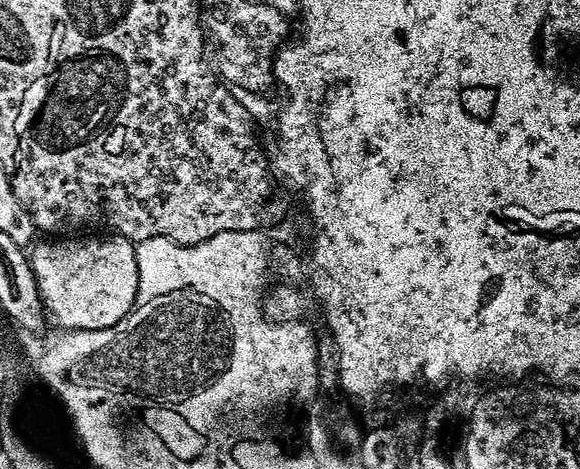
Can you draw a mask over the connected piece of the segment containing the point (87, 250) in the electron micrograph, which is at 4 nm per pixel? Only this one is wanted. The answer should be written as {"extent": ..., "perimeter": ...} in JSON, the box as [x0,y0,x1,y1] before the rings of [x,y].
{"extent":[28,236,137,331],"perimeter":[[[73,236],[45,240],[49,242],[38,241],[28,255],[41,301],[48,317],[53,317],[62,326],[62,331],[107,330],[132,310],[133,301],[137,299],[137,252],[134,243],[120,236],[69,237]]]}

